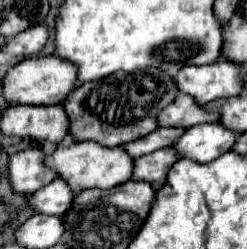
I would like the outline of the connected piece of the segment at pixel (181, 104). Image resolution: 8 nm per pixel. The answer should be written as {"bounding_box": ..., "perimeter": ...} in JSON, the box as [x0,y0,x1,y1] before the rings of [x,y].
{"bounding_box":[157,95,219,129],"perimeter":[[[177,95],[171,105],[167,105],[161,113],[157,113],[159,127],[183,127],[189,129],[199,123],[215,123],[219,119],[217,113],[205,111],[197,105],[189,95]]]}

